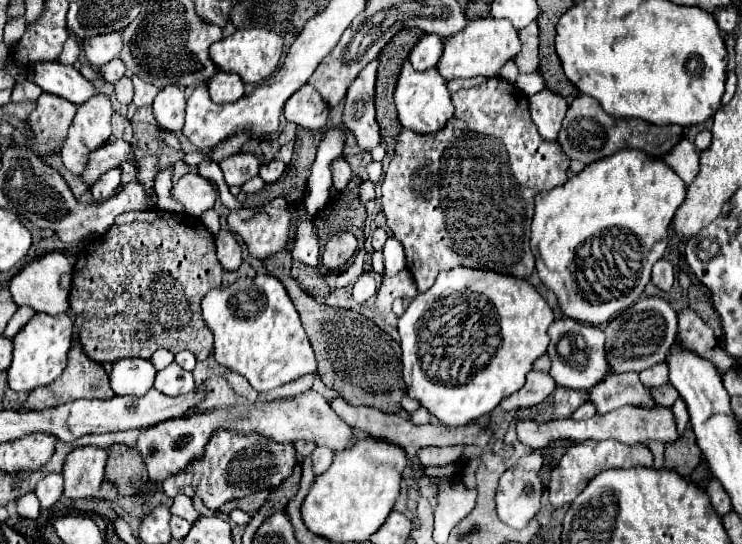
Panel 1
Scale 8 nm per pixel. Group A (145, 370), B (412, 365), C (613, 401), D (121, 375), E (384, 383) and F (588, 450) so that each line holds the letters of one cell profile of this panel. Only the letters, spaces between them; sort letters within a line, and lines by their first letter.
A D
B
C
E
F

